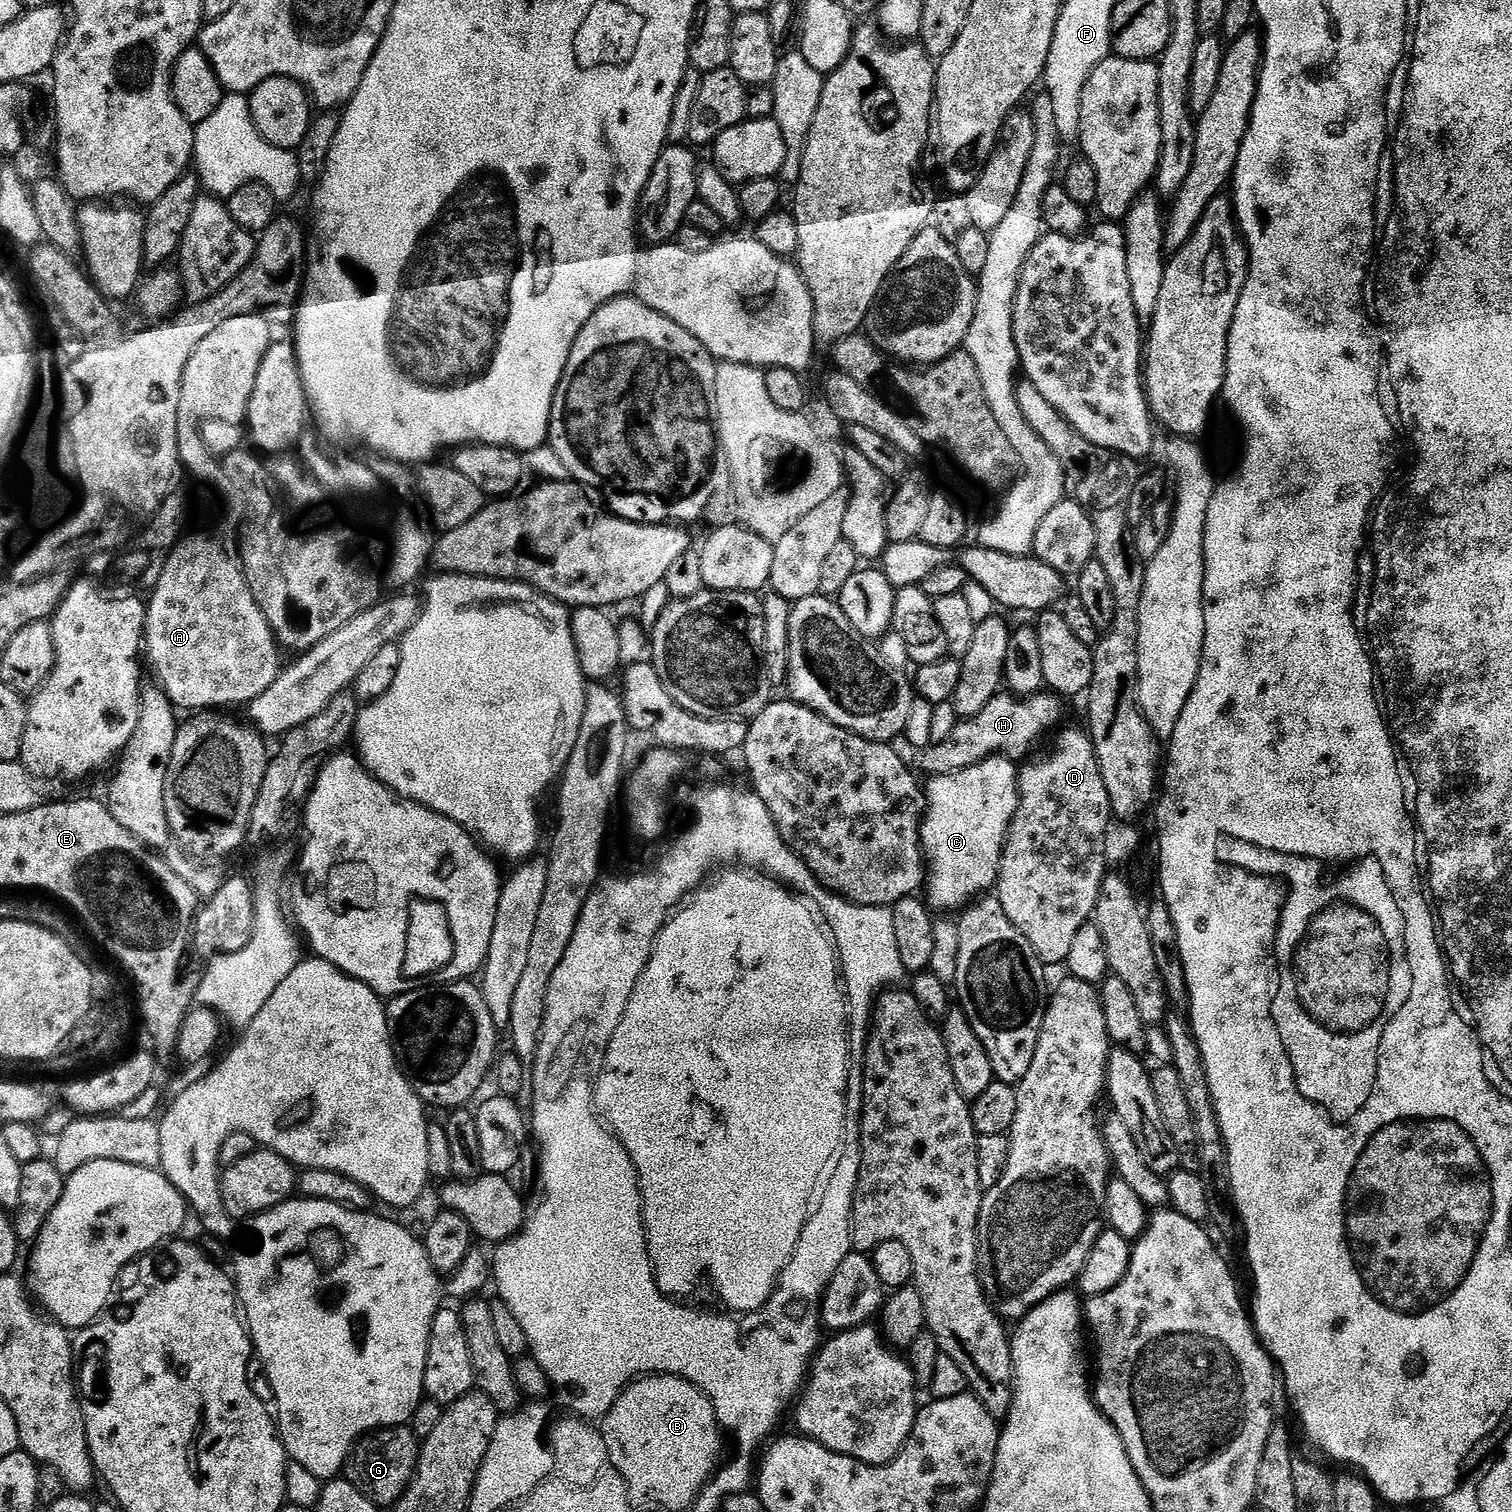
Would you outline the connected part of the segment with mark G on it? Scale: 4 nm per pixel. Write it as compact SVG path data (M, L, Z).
M411 1427L382 1428L369 1432L367 1436L356 1441L342 1469L343 1475L370 1502L381 1509L391 1509L404 1496L405 1490L411 1484L416 1474L416 1464L420 1460L421 1441L416 1439Z

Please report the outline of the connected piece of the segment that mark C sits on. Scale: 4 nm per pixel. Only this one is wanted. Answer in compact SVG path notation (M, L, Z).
M989 756L981 764L954 774L931 777L927 782L924 821L920 827L920 846L926 853L926 900L937 913L952 914L948 912L963 909L969 902L996 887L1004 840L1020 805L1018 768L1006 756Z

